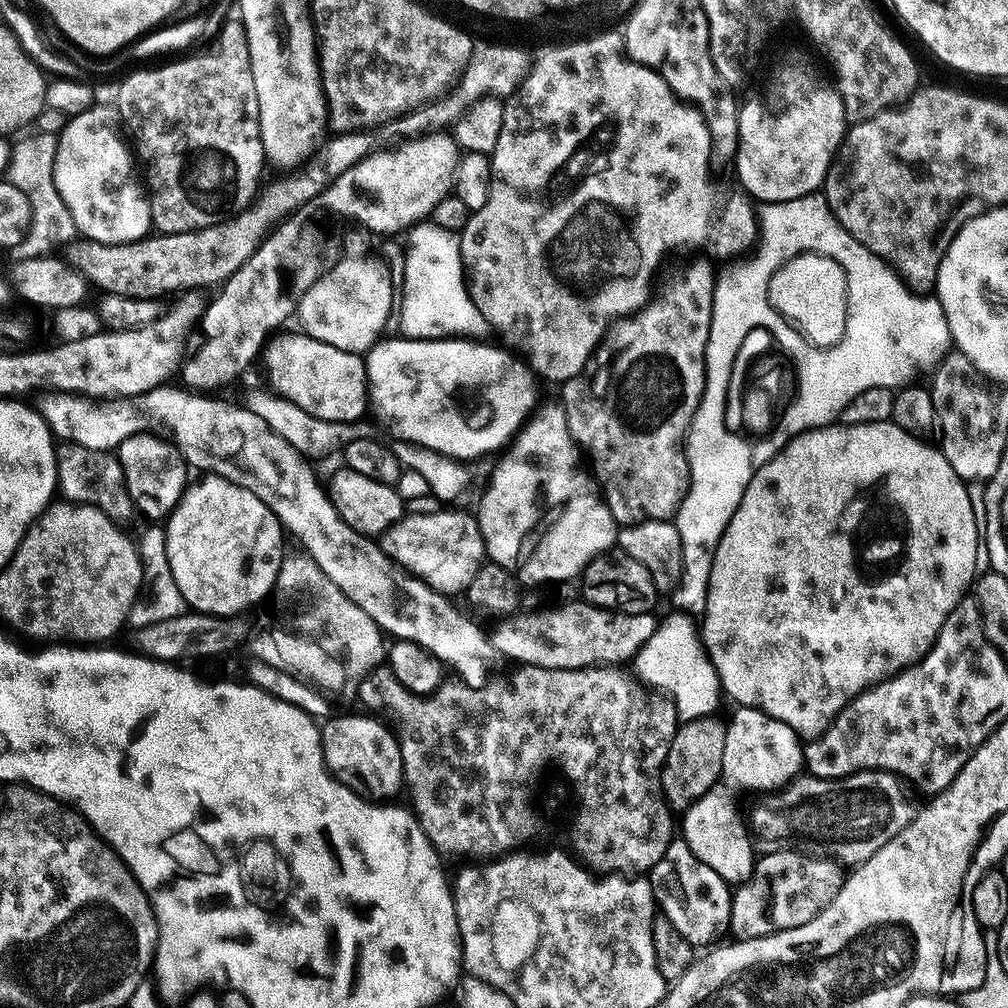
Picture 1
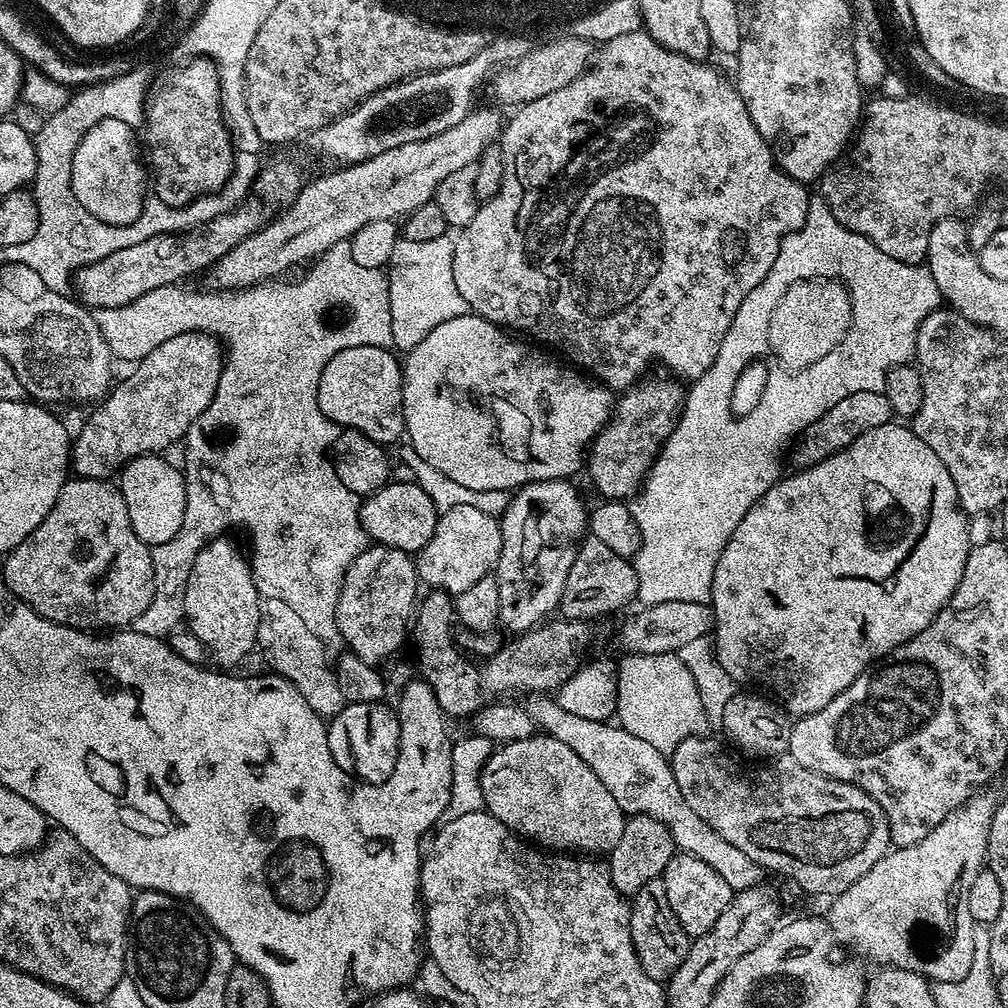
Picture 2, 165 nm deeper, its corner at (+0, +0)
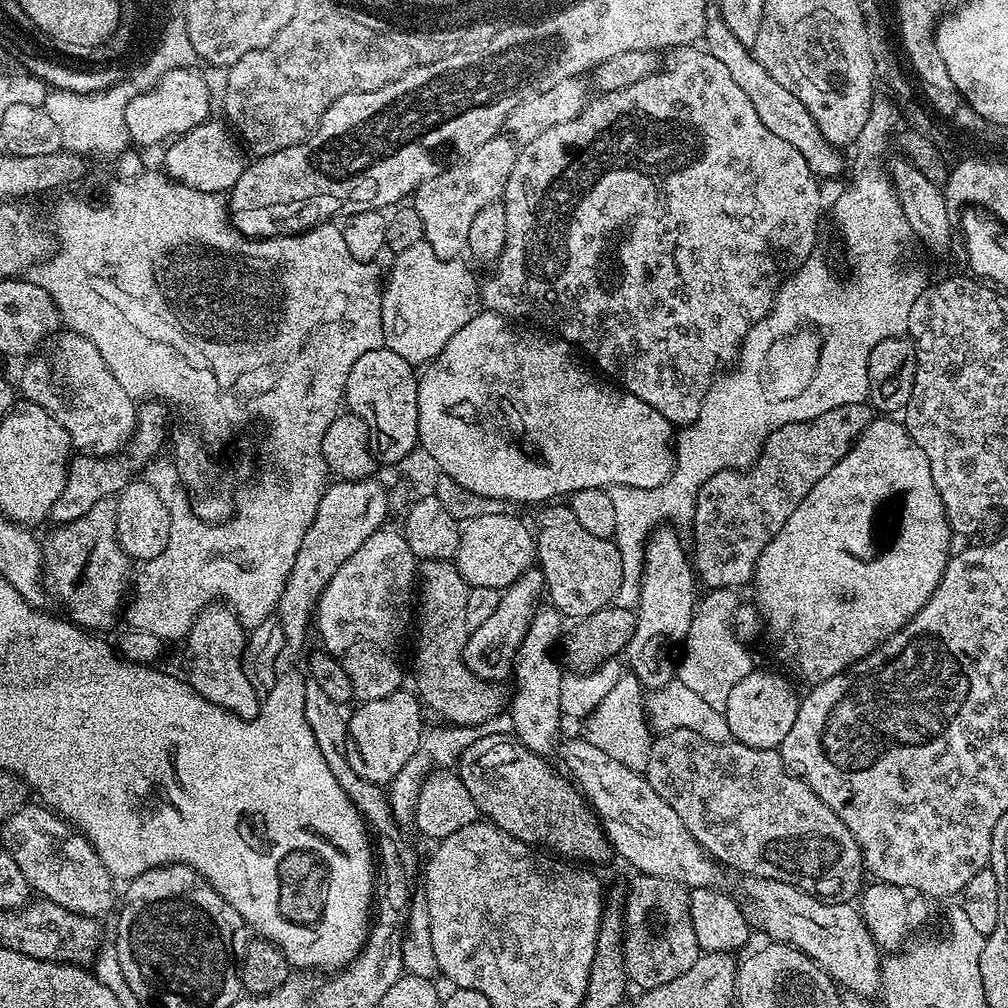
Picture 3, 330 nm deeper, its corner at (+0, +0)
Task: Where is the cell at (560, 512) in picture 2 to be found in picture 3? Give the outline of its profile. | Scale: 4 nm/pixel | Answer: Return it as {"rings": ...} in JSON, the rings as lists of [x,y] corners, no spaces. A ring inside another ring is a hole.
{"rings":[[[533,566],[524,571],[509,588],[503,589],[496,601],[496,608],[482,622],[482,626],[472,628],[463,650],[464,664],[482,680],[501,681],[502,676],[511,677],[516,663],[516,652],[520,649],[522,638],[526,638],[526,630],[541,607],[545,595],[544,574],[539,567]]]}

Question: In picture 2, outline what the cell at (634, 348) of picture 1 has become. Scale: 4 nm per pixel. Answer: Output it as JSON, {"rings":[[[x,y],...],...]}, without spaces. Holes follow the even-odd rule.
{"rings":[[[641,379],[615,401],[612,417],[595,436],[586,453],[586,473],[596,483],[605,501],[627,501],[644,487],[644,479],[656,461],[656,455],[670,438],[684,409],[685,389],[675,379]]]}

